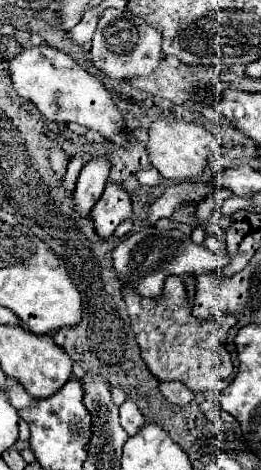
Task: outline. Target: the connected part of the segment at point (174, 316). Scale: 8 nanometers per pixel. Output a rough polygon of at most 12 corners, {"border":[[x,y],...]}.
{"border":[[193,275],[123,297],[141,357],[193,393],[233,373],[237,317],[197,319]]}

